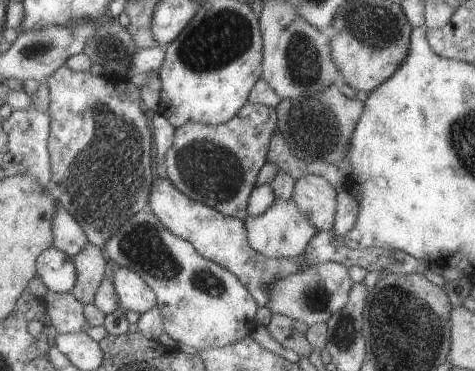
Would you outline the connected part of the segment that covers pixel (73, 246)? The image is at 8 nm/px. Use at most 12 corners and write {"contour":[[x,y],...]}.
{"contour":[[58,204],[54,245],[80,255],[91,241],[86,228]]}

